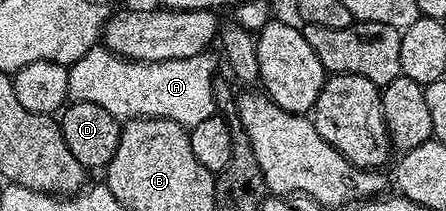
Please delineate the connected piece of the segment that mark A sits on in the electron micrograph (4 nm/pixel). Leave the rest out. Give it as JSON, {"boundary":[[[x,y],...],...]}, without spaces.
{"boundary":[[[96,46],[67,68],[67,99],[93,102],[93,106],[102,106],[123,122],[138,116],[156,116],[169,118],[189,130],[197,126],[197,122],[205,122],[205,118],[216,115],[217,105],[211,85],[214,68],[215,60],[211,54],[188,60],[137,62],[110,52],[106,46]]]}

